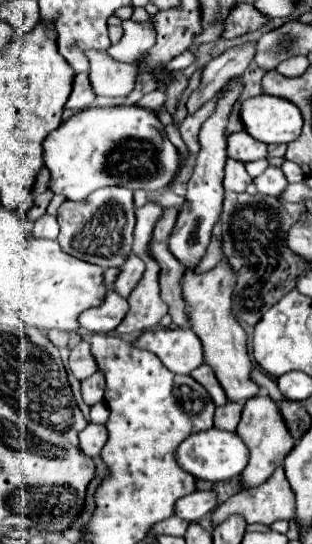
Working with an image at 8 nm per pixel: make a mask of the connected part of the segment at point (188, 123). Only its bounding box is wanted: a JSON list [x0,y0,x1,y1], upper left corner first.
[179,103,213,155]

